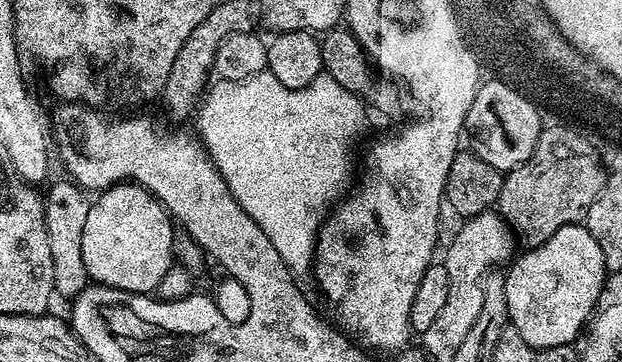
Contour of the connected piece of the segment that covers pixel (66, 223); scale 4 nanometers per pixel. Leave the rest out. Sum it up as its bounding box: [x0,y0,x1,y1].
[45,180,91,299]

